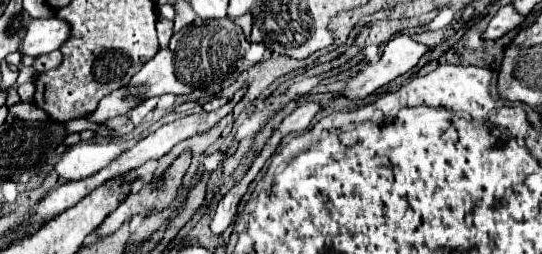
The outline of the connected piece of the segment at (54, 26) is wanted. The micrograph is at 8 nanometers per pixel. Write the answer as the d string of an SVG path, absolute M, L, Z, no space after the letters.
M32 19L28 25L28 33L20 45L22 55L38 57L50 51L60 49L60 45L70 37L70 27L62 23L62 19Z

